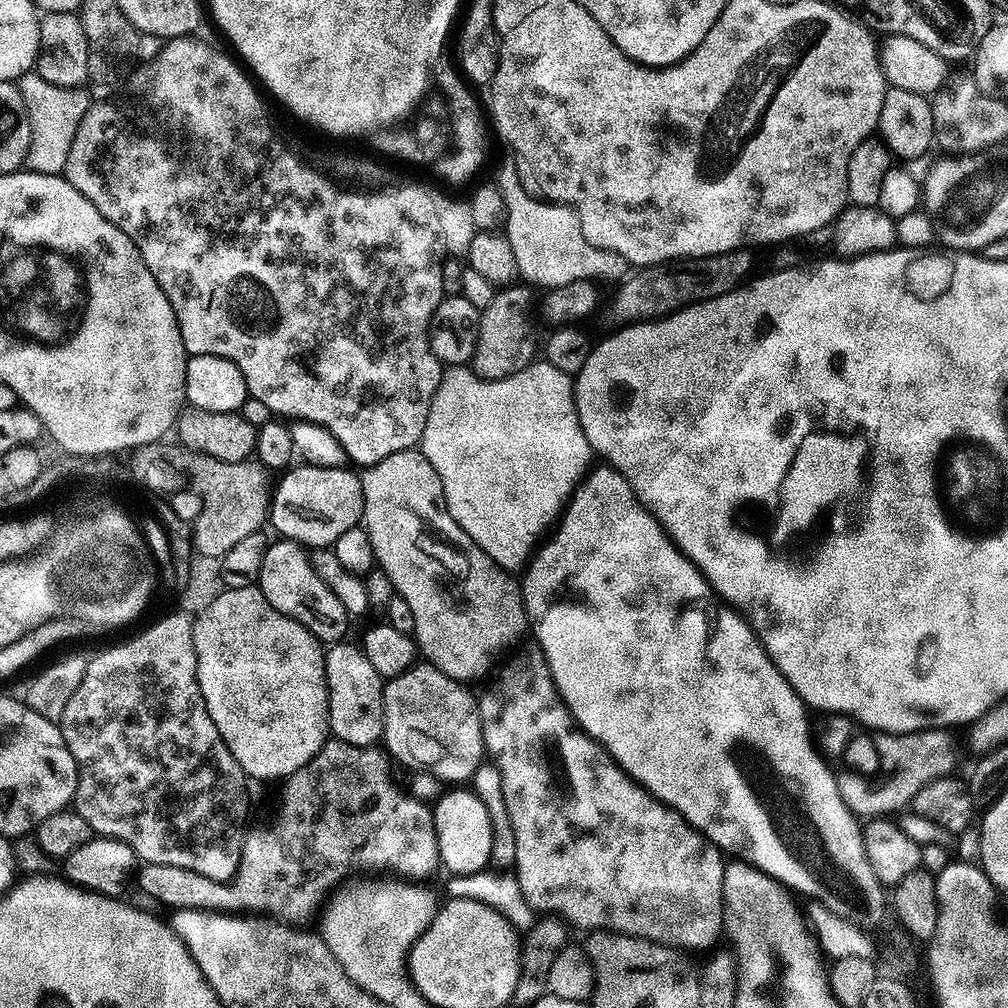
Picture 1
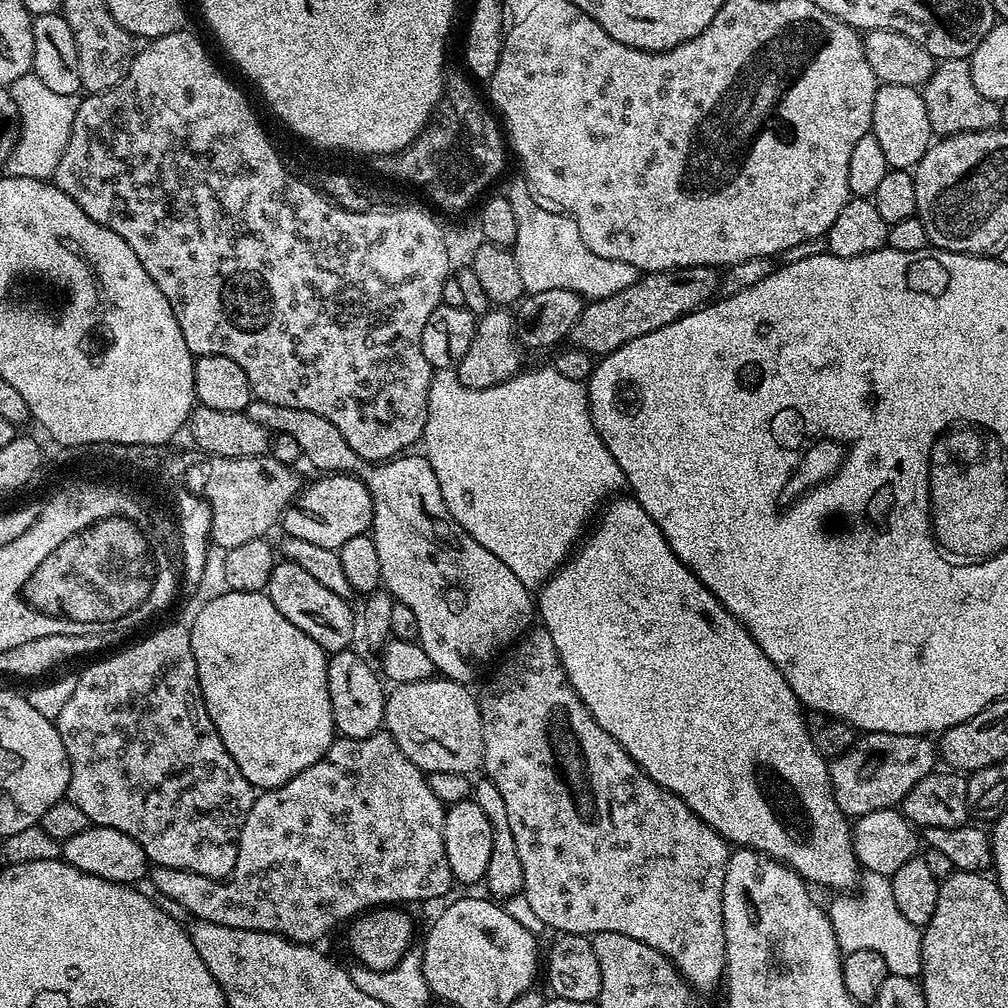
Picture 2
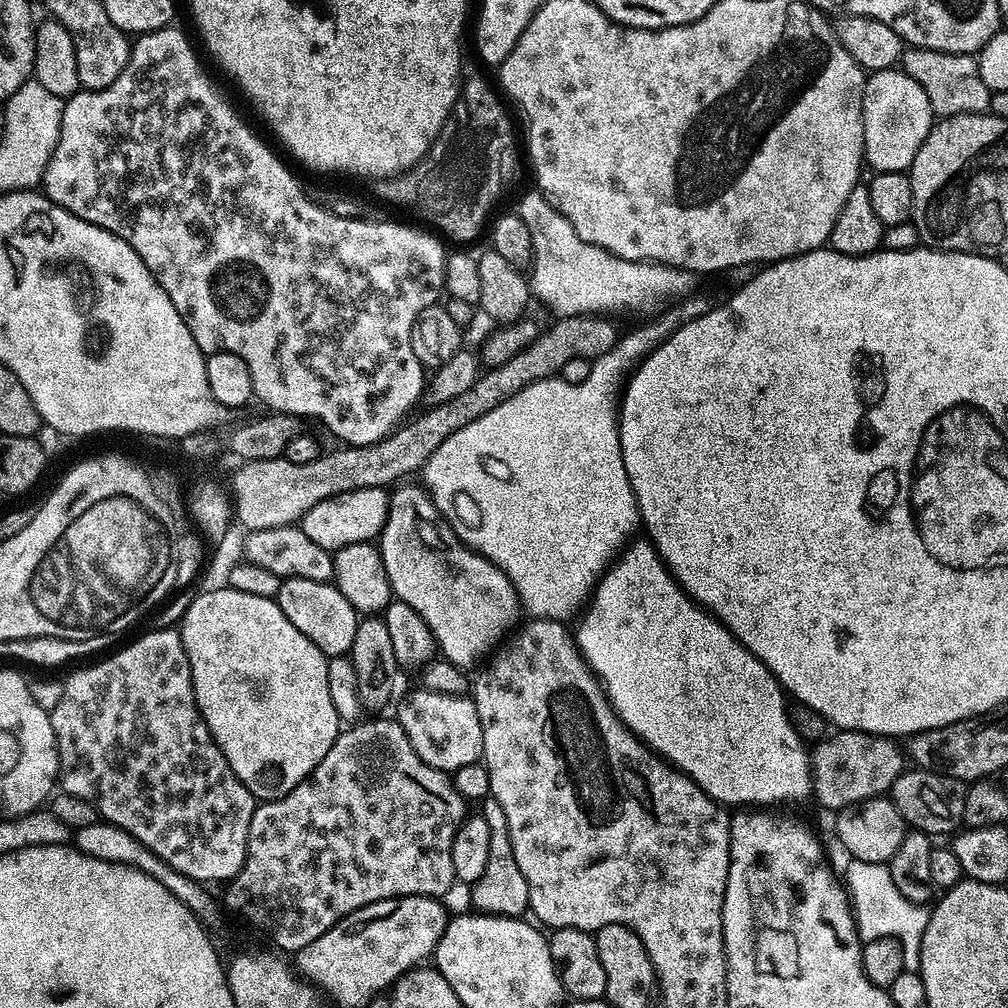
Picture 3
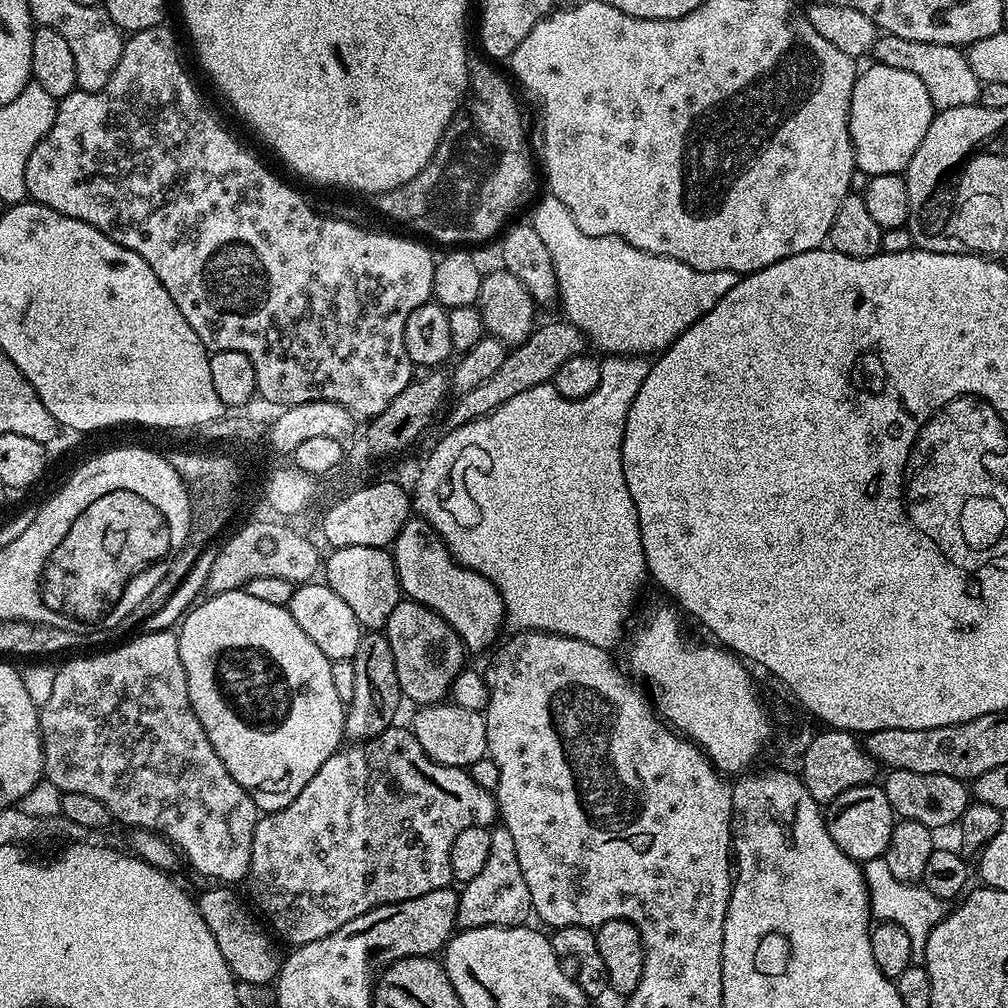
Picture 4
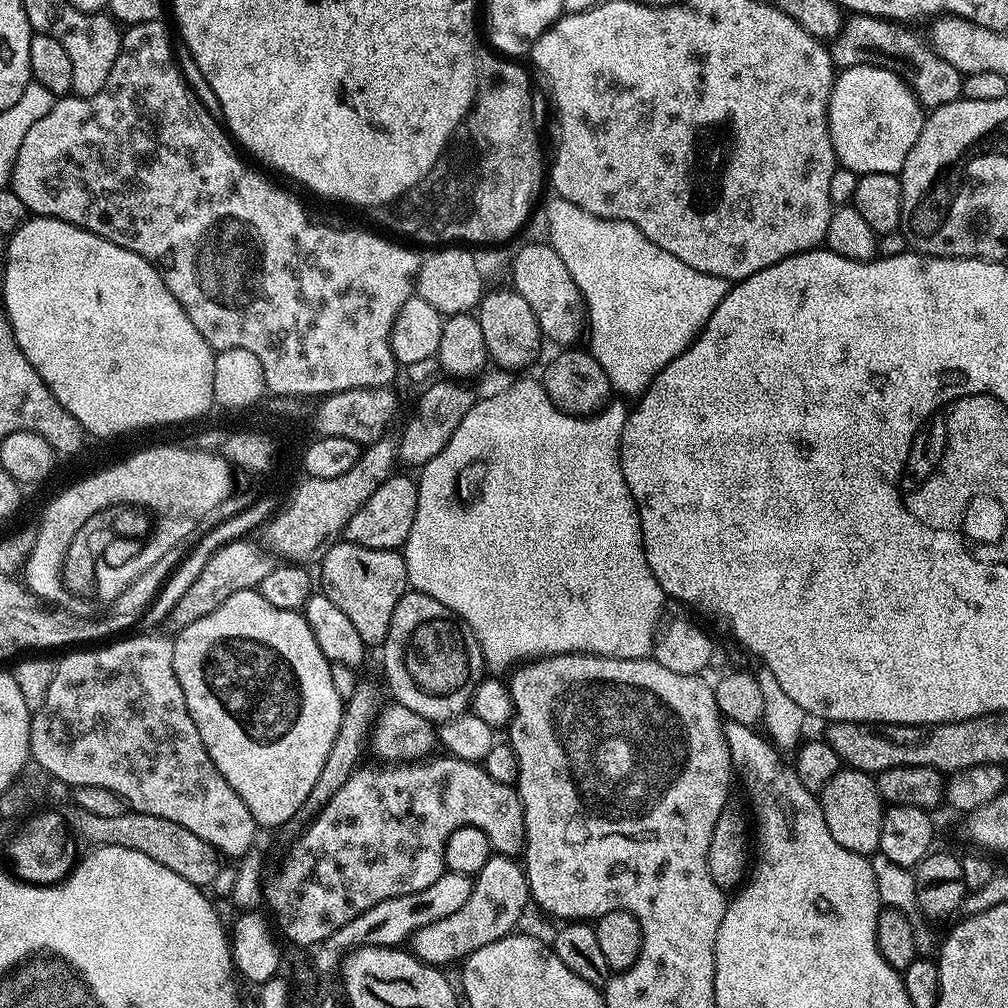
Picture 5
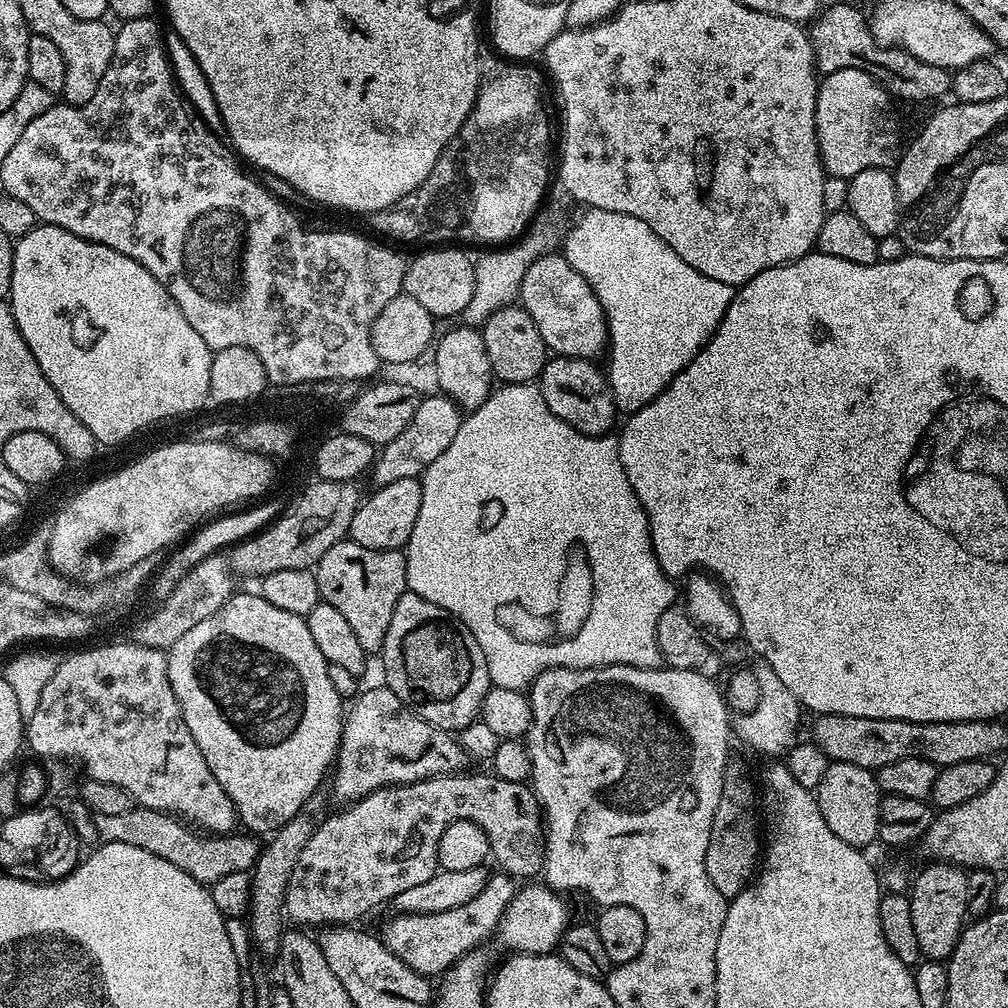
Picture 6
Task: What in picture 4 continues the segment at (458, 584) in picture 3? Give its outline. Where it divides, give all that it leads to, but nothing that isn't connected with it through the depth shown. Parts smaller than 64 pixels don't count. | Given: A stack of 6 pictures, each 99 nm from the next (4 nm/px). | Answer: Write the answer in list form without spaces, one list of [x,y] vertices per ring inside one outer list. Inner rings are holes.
[[[409,518],[390,551],[401,593],[437,612],[455,630],[469,653],[491,649],[497,643],[496,635],[506,624],[502,594],[482,574],[457,562],[427,520]]]

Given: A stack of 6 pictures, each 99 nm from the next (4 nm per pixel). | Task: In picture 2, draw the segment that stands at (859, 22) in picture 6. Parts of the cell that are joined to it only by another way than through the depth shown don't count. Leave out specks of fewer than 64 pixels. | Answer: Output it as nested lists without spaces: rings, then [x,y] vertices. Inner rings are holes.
[[[966,58],[942,60],[922,85],[922,95],[926,102],[926,114],[930,114],[933,133],[943,138],[959,132],[990,129],[1000,124],[1001,110],[997,101],[984,97],[975,88],[970,73],[971,61]]]

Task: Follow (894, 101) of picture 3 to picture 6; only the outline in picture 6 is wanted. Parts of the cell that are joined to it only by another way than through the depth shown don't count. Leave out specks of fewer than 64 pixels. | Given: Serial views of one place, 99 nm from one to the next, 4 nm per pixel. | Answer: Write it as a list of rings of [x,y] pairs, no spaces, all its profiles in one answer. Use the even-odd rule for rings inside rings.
[[[834,70],[827,73],[819,81],[816,90],[816,137],[820,147],[820,160],[824,164],[824,171],[829,177],[837,176],[841,182],[851,180],[854,174],[862,174],[862,170],[871,168],[891,169],[897,163],[902,152],[900,144],[900,128],[888,109],[890,93],[880,85],[870,74],[862,70]]]

